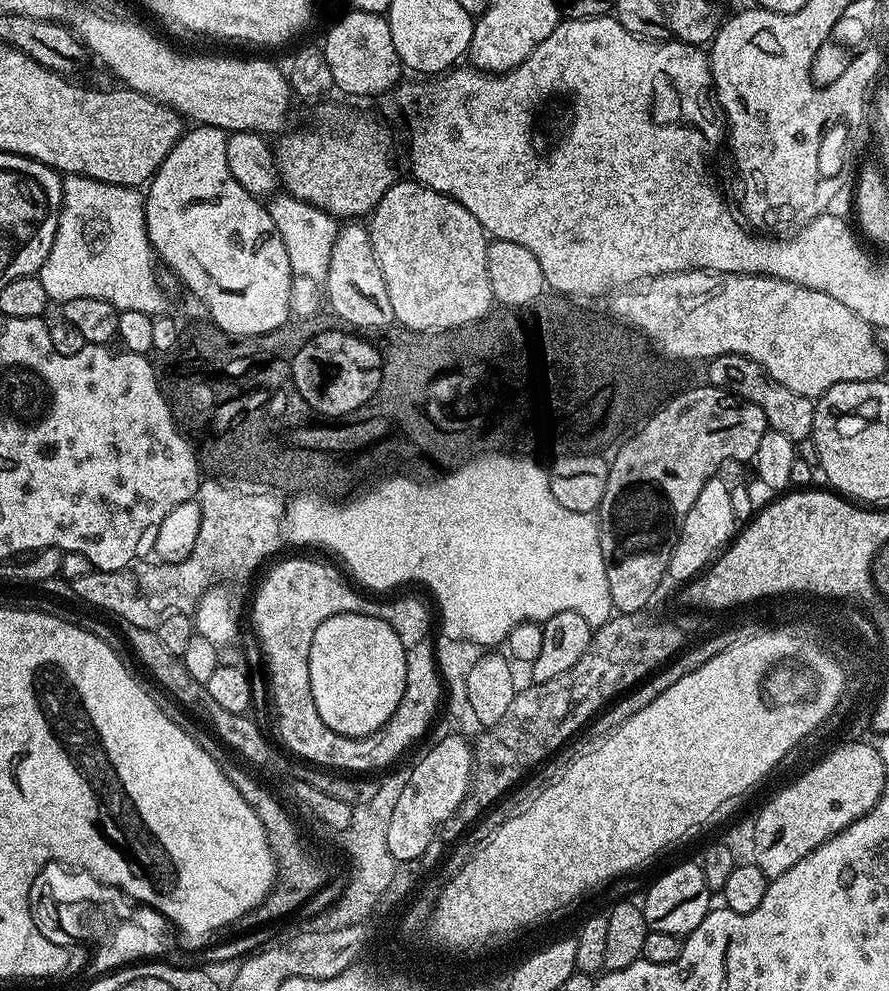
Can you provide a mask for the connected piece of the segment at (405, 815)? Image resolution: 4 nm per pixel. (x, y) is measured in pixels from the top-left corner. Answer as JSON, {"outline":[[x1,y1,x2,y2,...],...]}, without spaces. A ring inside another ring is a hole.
{"outline":[[444,734,414,765,409,782,398,799,398,806,394,806,390,830,386,835,390,854,397,862,418,859,438,835,441,826,456,813,458,806,465,800,472,783,474,748,463,735]]}

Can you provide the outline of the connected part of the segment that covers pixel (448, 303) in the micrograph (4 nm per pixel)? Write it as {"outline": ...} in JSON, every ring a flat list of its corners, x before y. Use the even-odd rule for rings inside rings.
{"outline":[[411,178,401,179,399,182,392,184,390,190,386,190,386,194,382,198,382,202,378,202,376,211,371,213,370,235,372,245,374,246,374,254,378,266,382,270,382,282,386,282,386,294,390,294,390,306,392,307,392,315,397,325,411,325,414,328,426,328,428,331,439,331,445,328,461,328,463,324,472,324,476,320,493,311,494,301,492,299,492,291,490,290,490,274,486,270,486,254,488,253,489,237,486,235,484,227,478,222,478,218,474,218,474,214,470,214,470,210,466,210,466,206,462,206,454,198,450,198,441,192,430,190,425,184,417,184]]}

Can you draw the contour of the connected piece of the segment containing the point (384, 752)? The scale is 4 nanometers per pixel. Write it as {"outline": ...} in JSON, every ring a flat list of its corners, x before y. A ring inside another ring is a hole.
{"outline":[[425,642,412,646,407,650,406,690,402,694,402,702,398,702,398,710,387,722,382,725,379,732,362,736,364,744,352,744,352,774,372,774,375,768,387,769,395,765,399,756,427,730,432,719,442,708,442,679,439,666,436,664,436,649,431,643]]}

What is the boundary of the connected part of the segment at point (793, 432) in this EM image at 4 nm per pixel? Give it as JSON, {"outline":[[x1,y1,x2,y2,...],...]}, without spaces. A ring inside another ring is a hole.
{"outline":[[727,352,721,356,715,356,707,361,707,383,713,388,725,388,727,392,743,393,744,383,749,380,746,398,754,402,766,414,766,422,769,429,778,434,786,434,793,442,807,441,811,437,816,426,816,405,813,397,794,394,794,390,786,390,777,380,771,380,767,372,755,367,751,360,739,356,733,352]]}

